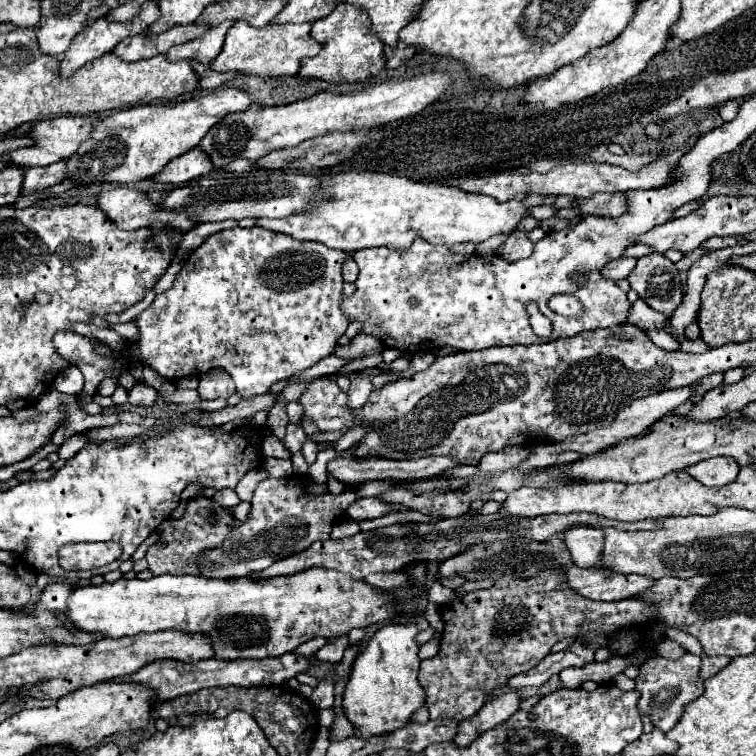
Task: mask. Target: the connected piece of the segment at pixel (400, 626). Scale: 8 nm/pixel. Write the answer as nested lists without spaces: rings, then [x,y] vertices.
[[[415,610],[405,616],[405,620],[387,624],[379,628],[359,650],[353,670],[343,692],[343,708],[353,726],[357,726],[359,738],[369,738],[373,734],[387,734],[391,730],[403,728],[409,716],[425,702],[423,688],[417,682],[419,672],[419,644],[415,636],[429,628],[427,618]]]

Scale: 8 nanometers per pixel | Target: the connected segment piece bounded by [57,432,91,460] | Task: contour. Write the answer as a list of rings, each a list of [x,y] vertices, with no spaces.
[[[79,432],[79,434],[73,434],[71,438],[67,438],[63,444],[61,444],[61,448],[59,448],[59,458],[63,458],[63,460],[69,460],[69,458],[73,458],[87,442],[89,442],[91,438],[89,438],[89,434],[87,432]]]

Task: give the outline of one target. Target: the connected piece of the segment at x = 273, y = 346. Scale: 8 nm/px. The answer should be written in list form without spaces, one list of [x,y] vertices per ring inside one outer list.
[[[253,226],[253,228],[231,228],[231,230],[221,230],[213,236],[209,236],[183,264],[181,272],[177,274],[173,286],[161,294],[155,296],[155,300],[151,302],[151,306],[147,310],[143,310],[137,318],[135,324],[139,328],[139,352],[135,356],[135,360],[151,366],[163,380],[167,382],[175,382],[179,378],[185,376],[201,376],[211,368],[223,368],[231,374],[231,378],[235,380],[237,386],[237,394],[241,394],[241,398],[253,398],[259,394],[265,394],[275,382],[289,378],[305,368],[311,368],[313,364],[317,364],[321,358],[329,356],[333,352],[333,348],[337,346],[337,340],[345,334],[347,330],[347,318],[343,318],[343,312],[339,310],[339,298],[341,298],[341,290],[343,290],[343,276],[341,276],[341,262],[347,258],[345,252],[339,250],[331,250],[319,242],[299,242],[293,238],[287,238],[285,234],[275,234],[271,230]]]

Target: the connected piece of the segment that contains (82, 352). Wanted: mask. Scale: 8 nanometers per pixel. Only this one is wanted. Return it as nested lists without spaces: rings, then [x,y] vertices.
[[[75,332],[55,334],[55,350],[63,354],[71,364],[79,366],[85,376],[85,386],[81,392],[83,404],[91,402],[91,396],[98,390],[100,382],[111,377],[115,358],[103,358],[95,352],[97,344],[105,344],[96,338],[88,338]]]

